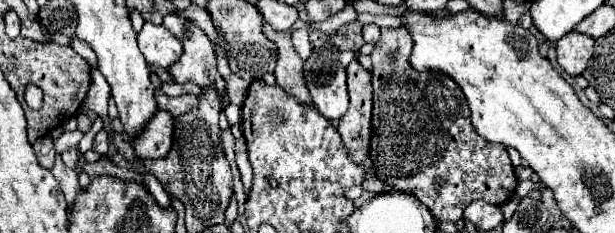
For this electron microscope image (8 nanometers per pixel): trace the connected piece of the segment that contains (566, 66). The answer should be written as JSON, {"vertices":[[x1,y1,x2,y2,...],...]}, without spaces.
{"vertices":[[570,31,568,35,564,35,564,39,556,43,556,61,568,75,572,77,582,75,592,57,592,47,594,47,592,37]]}

